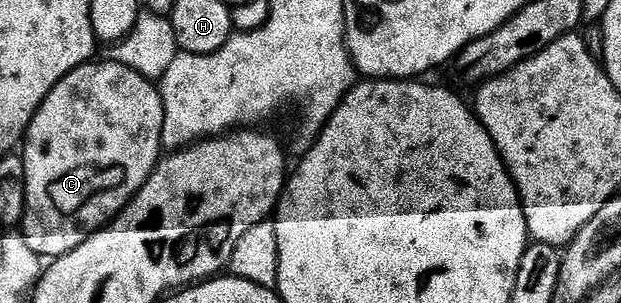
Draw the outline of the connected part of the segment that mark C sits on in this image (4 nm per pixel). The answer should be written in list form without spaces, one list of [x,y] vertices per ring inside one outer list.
[[[91,60],[85,66],[77,66],[75,70],[68,72],[68,76],[61,78],[52,88],[52,92],[48,92],[48,96],[42,101],[38,111],[34,113],[34,119],[26,127],[24,135],[26,151],[21,151],[20,154],[26,169],[26,215],[22,218],[20,233],[26,239],[30,251],[46,260],[62,258],[80,244],[84,244],[90,235],[113,222],[134,201],[134,195],[150,179],[151,172],[164,154],[162,145],[164,104],[162,103],[161,89],[153,81],[141,75],[140,72],[126,67],[123,63],[111,60],[97,62]]]

